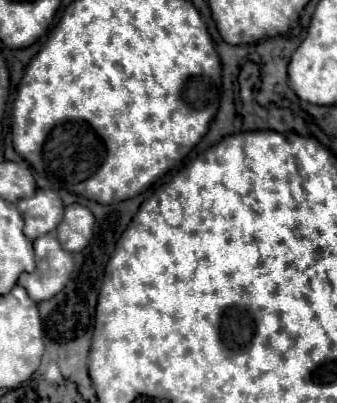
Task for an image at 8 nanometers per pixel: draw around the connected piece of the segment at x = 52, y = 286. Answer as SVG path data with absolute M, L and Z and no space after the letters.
M48 232L34 240L36 270L32 274L22 274L18 284L26 288L34 302L54 298L70 280L74 270L74 258L66 252L56 238L56 232Z

